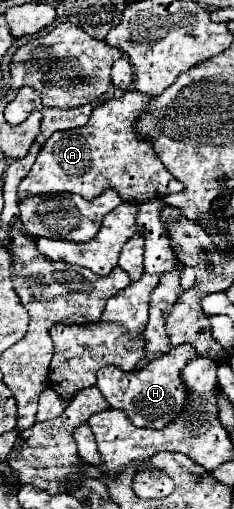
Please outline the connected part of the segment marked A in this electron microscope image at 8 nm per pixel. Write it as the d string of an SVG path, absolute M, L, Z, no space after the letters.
M126 90L122 98L110 98L102 106L96 106L86 126L54 132L42 146L28 176L22 178L18 198L24 200L26 196L48 192L74 192L94 198L106 188L116 188L124 202L136 204L182 190L182 184L162 166L154 150L150 150L150 142L142 142L132 130L138 110L144 110L148 100L138 90Z

